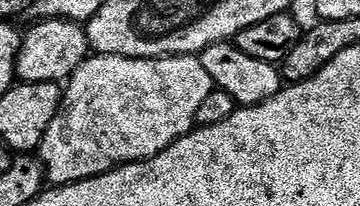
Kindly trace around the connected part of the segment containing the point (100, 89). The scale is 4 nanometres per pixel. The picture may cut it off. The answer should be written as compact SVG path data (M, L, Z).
M96 54L85 58L82 65L72 73L72 77L67 79L64 101L60 104L60 113L57 114L55 122L50 124L50 128L46 128L46 136L40 142L38 157L44 163L47 181L52 186L68 186L72 182L81 182L87 178L96 178L99 174L117 170L128 162L147 162L149 158L162 152L182 136L192 133L197 125L198 110L213 89L214 83L210 72L206 72L206 68L202 68L199 57L190 54L170 54L167 58L127 58L117 54Z

